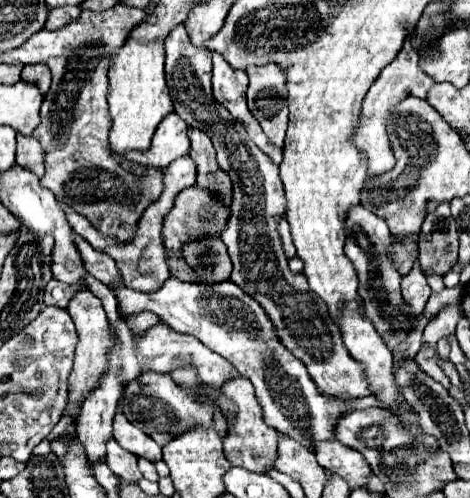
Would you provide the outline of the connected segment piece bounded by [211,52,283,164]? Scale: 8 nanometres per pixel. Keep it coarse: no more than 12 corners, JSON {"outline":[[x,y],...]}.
{"outline":[[213,54],[213,96],[275,164],[273,146],[245,100],[247,74]]}

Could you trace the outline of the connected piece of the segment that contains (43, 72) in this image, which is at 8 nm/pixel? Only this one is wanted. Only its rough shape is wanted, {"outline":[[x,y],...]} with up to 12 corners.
{"outline":[[27,64],[21,78],[47,94],[51,72],[45,64]]}

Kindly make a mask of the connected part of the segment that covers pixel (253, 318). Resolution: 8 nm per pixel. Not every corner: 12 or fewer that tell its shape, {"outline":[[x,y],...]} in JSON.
{"outline":[[231,280],[117,286],[121,316],[155,312],[251,380],[265,424],[311,450],[345,410]]}

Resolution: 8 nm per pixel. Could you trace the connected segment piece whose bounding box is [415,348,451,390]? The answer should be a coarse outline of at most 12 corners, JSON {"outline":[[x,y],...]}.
{"outline":[[421,348],[415,362],[427,376],[451,388],[449,378],[433,360],[433,348]]}

